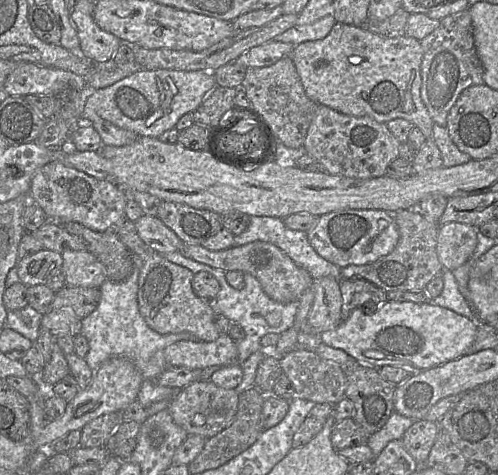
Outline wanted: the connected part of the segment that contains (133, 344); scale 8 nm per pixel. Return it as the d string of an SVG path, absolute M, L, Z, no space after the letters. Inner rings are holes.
M134 266L131 274L122 282L106 279L100 286L97 308L82 319L81 334L87 339L89 351L85 357L90 369L95 371L113 357L123 357L133 362L143 377L137 400L143 408L153 403L172 400L180 390L158 384L159 375L167 370L163 350L182 340L196 340L189 333L159 334L152 330L142 317L138 306L139 268Z

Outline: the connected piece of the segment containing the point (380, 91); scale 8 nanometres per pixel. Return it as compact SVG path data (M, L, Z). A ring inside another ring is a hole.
M336 22L323 39L305 41L295 45L290 57L300 77L305 94L313 102L349 116L370 117L381 123L387 123L397 118L408 120L425 136L425 142L417 151L412 162L413 173L442 167L441 152L432 138L434 122L421 98L423 49L418 39L406 35L381 36L369 31L364 26Z

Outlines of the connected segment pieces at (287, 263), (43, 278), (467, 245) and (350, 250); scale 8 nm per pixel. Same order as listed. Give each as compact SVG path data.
M254 241L221 251L207 250L202 245L183 244L180 253L186 258L225 272L234 270L250 273L259 281L263 291L271 299L280 303L299 301L304 291L312 287L315 282L307 270L297 265L277 246L268 242Z
M42 249L37 253L18 260L17 274L20 282L29 286L46 285L62 269L62 254Z
M468 224L439 225L436 252L444 270L454 271L468 261L476 249L477 235L478 228Z
M371 209L336 210L318 218L316 226L307 232L315 251L340 268L363 265L389 254L396 246L399 232L392 213Z

